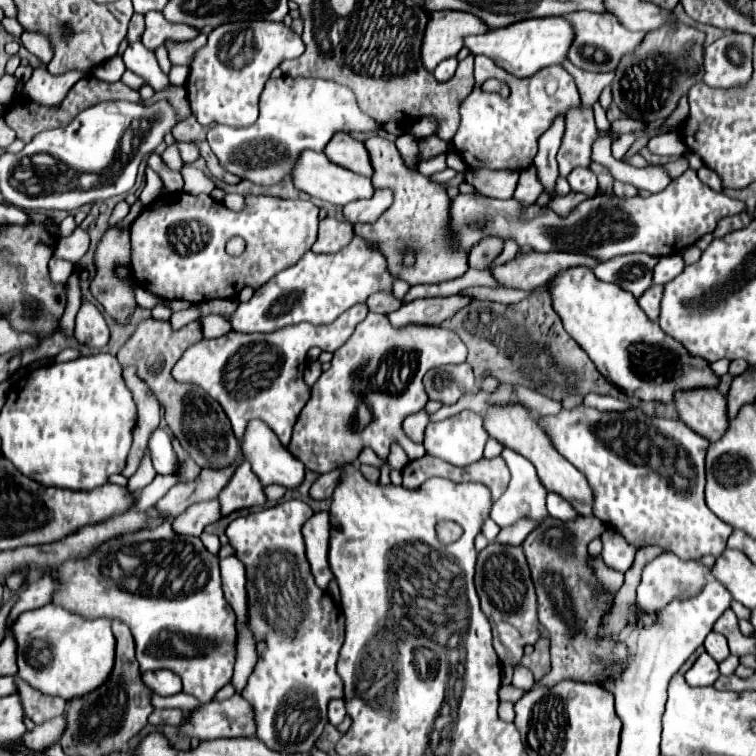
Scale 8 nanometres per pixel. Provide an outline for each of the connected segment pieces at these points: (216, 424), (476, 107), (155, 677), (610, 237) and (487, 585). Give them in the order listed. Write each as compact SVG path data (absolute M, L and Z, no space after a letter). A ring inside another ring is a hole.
M151 318L139 324L131 340L119 350L116 357L121 366L137 368L137 376L149 386L149 390L165 410L165 420L173 436L181 442L183 450L199 464L199 468L219 470L231 466L239 452L239 442L231 430L223 408L215 400L211 400L211 396L207 396L201 388L189 384L175 384L175 380L171 380L171 368L175 366L175 362L191 344L199 340L203 340L203 336L197 322L191 322L181 330L171 330L169 322Z
M475 58L475 88L461 104L461 126L453 138L455 150L467 162L467 168L491 170L525 170L533 164L539 136L553 124L559 114L567 114L571 106L579 106L577 86L563 66L547 66L527 78L517 78L497 68L489 58ZM489 78L505 80L511 88L509 98L483 92L481 84Z
M149 670L143 674L145 684L159 696L171 696L181 692L181 680L175 672L169 670Z
M687 168L659 194L651 194L649 198L599 194L581 202L565 218L555 214L551 208L537 204L525 208L515 198L495 200L483 194L457 194L451 198L449 228L455 232L453 236L457 236L457 246L465 252L471 252L471 248L483 238L497 236L501 240L515 240L519 248L531 248L537 252L575 252L591 258L595 256L595 260L605 262L613 256L635 252L659 258L679 254L679 250L693 246L701 236L713 232L723 216L731 216L741 210L745 210L741 200L711 190L697 178L695 170Z
M489 544L479 552L475 570L475 588L481 610L493 624L493 646L503 666L515 666L523 658L523 646L539 640L537 632L537 598L531 584L527 560L519 546Z

